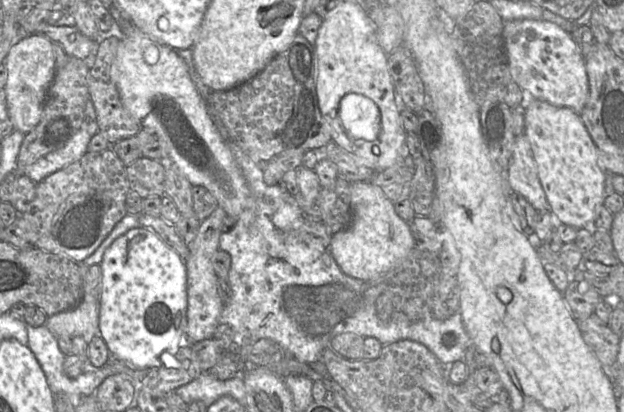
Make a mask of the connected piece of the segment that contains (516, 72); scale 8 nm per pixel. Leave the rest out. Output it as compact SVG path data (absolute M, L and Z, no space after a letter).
M523 19L505 22L503 39L510 74L522 91L533 99L571 108L580 115L589 97L589 80L585 58L570 33L543 19Z

